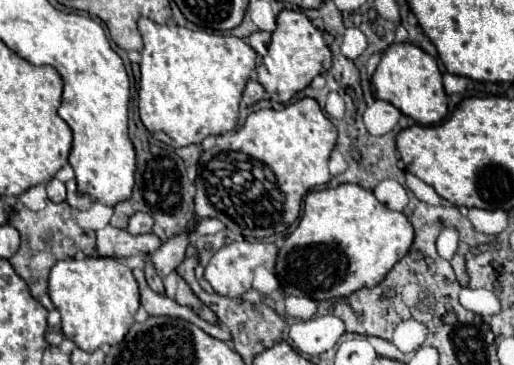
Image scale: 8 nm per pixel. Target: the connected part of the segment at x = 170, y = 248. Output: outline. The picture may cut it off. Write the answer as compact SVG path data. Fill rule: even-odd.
M182 232L178 236L170 238L168 242L164 242L150 256L150 260L152 260L152 264L154 264L154 268L156 268L156 272L158 272L160 278L166 278L184 260L184 252L186 252L186 246L188 246L188 238L190 238L190 232Z

